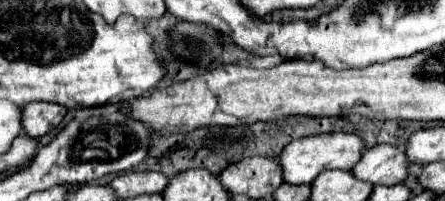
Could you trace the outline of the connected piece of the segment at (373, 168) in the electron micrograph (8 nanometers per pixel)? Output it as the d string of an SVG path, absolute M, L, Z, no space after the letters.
M376 145L362 153L362 159L352 169L356 179L372 185L396 185L408 175L408 163L404 151L392 145Z

